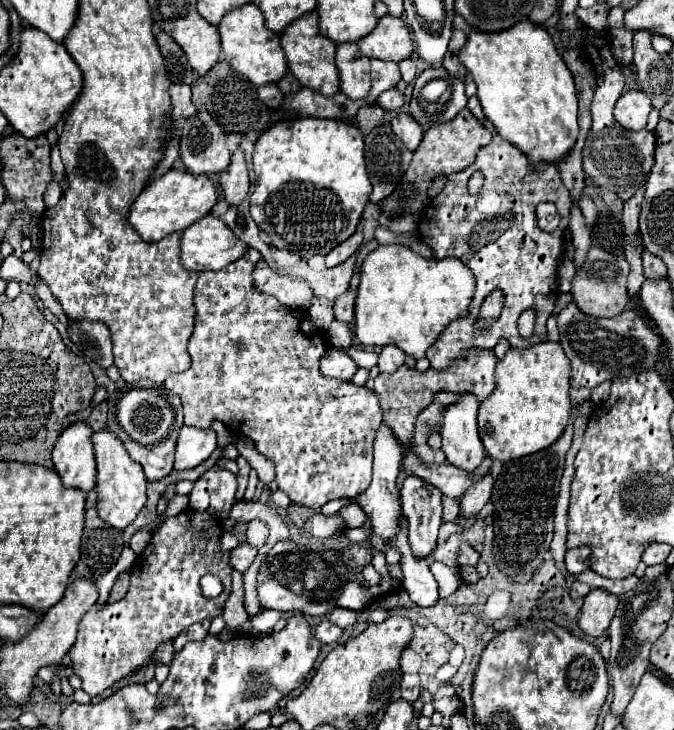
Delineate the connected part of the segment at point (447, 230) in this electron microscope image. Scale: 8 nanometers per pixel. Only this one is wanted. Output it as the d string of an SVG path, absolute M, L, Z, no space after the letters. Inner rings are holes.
M498 133L494 135L492 143L482 147L476 161L460 171L448 177L444 189L434 197L434 201L430 201L418 221L418 237L432 249L436 259L444 259L444 257L454 257L460 259L476 277L476 295L472 299L472 307L466 319L456 319L454 323L450 323L444 331L444 335L436 341L436 345L432 345L426 353L432 369L442 371L448 369L458 357L464 357L470 349L494 349L496 343L500 339L506 339L510 343L512 349L526 349L532 347L536 343L544 343L548 341L546 335L546 321L552 315L554 309L554 301L558 297L556 291L556 269L558 269L558 261L564 255L564 237L566 237L566 227L568 227L568 215L570 215L570 195L558 175L558 169L554 165L544 165L544 169L532 171L528 159L516 149L512 147L512 143L506 143ZM482 171L484 175L484 185L476 195L468 193L468 179L476 173ZM542 201L550 201L556 205L558 213L560 213L560 225L556 227L556 231L552 233L544 233L538 223L536 223L536 205ZM500 289L504 293L504 307L500 317L486 325L484 329L478 327L478 309L482 307L482 301L492 293ZM526 309L534 309L536 311L536 321L534 321L534 333L530 339L520 337L518 333L518 317L526 311Z

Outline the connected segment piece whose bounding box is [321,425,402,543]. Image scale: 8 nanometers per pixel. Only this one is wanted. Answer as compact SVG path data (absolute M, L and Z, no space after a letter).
M380 427L378 429L378 437L374 443L374 477L370 487L358 495L358 497L348 498L347 500L334 500L322 506L321 513L326 516L336 514L343 506L343 503L358 503L364 513L370 517L372 523L372 533L376 533L384 543L388 543L390 539L396 537L398 527L400 527L400 517L402 517L402 509L400 509L400 493L398 493L398 473L400 473L400 461L402 461L402 447L400 443L394 439L392 431L388 431L388 427Z

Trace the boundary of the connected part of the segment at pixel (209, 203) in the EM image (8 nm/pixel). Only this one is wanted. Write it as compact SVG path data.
M170 169L162 177L150 181L142 195L134 201L128 221L130 225L140 233L144 241L160 241L162 237L170 233L182 233L188 225L196 223L204 215L212 211L212 207L218 201L218 191L214 181L206 175L192 175L188 171L176 171Z

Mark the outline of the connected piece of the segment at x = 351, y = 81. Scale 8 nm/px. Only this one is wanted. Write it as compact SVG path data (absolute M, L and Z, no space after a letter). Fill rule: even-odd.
M340 43L336 47L336 65L340 71L340 89L350 99L366 99L370 83L370 59L360 53L356 43Z

